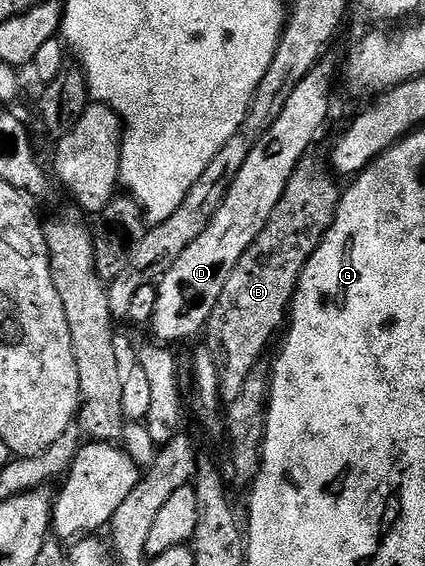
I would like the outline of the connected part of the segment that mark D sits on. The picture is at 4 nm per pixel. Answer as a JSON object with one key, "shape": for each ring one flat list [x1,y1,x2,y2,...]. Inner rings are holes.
{"shape":[[319,62,304,77,301,85,293,89,289,101,285,101,285,109,277,113,277,121,273,121,257,145,253,145,245,165,241,165,237,177,233,177,233,185,229,185,221,209,213,213,213,221,205,225,205,233,201,233,201,237,197,237,197,241,193,241,193,245,189,245,189,249,185,249,185,253,181,253,181,257,177,257,158,280,149,329,159,338,156,340,160,344,176,345,206,328,229,273,237,269,237,261,241,261,245,249,249,249,261,229,265,229,297,165,308,158,310,151,307,150,322,133,331,111,331,78,337,75,337,67,327,62]]}

